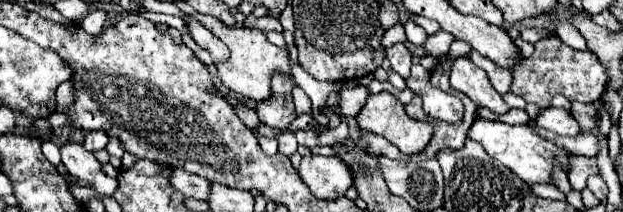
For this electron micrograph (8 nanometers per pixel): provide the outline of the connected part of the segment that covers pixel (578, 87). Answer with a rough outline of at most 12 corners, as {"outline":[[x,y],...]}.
{"outline":[[540,39],[512,91],[550,107],[594,103],[606,69],[592,51]]}

